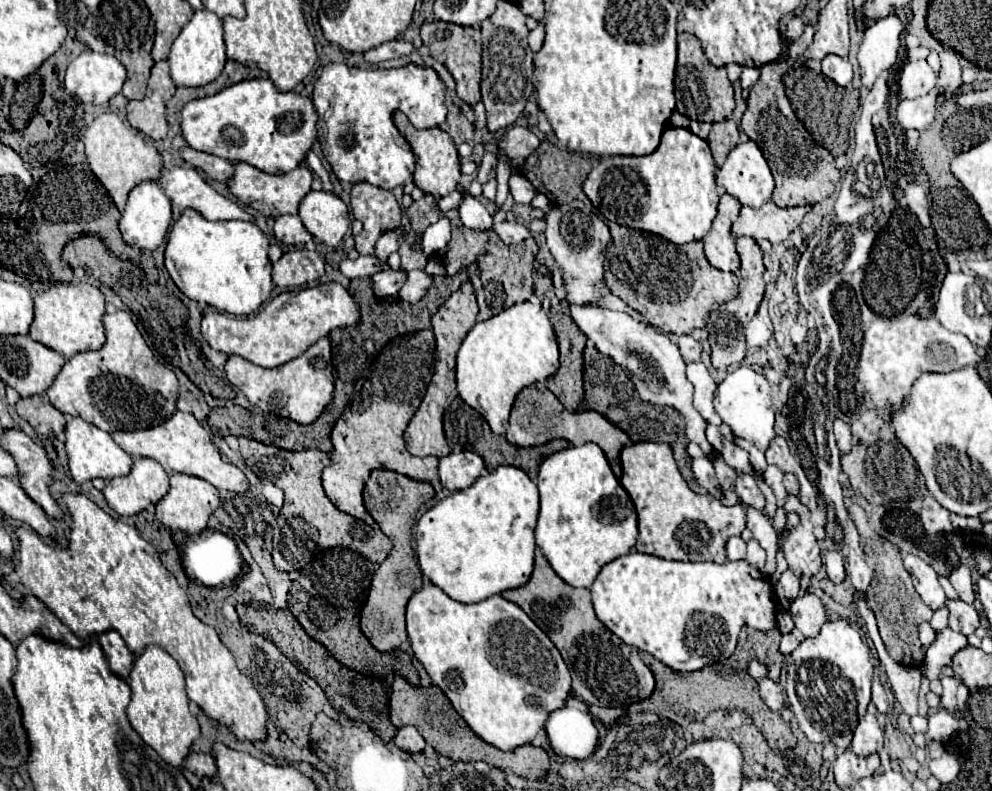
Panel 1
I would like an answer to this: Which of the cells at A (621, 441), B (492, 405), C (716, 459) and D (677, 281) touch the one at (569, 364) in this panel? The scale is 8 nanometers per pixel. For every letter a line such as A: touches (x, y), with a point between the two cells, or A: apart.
A: touches (560, 401)
B: touches (558, 349)
C: touches (572, 317)
D: apart

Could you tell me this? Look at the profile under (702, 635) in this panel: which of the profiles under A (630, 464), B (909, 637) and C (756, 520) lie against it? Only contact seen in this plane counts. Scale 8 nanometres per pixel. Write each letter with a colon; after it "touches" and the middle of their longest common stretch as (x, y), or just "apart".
A: touches (679, 560)
B: apart
C: touches (764, 574)

